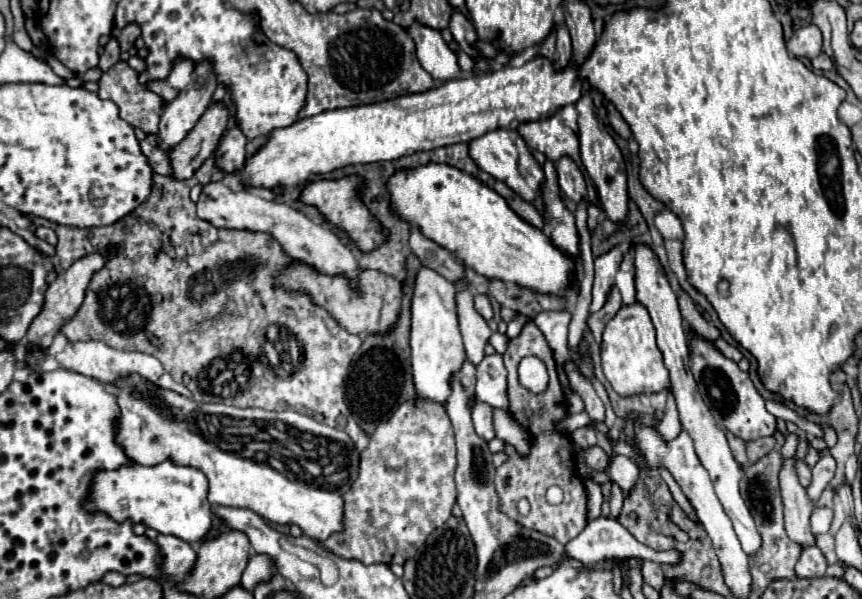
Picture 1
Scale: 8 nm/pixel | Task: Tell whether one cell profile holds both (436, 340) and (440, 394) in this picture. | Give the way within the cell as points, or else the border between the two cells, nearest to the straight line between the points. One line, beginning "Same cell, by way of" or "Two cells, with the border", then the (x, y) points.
Same cell, by way of (436, 388)

